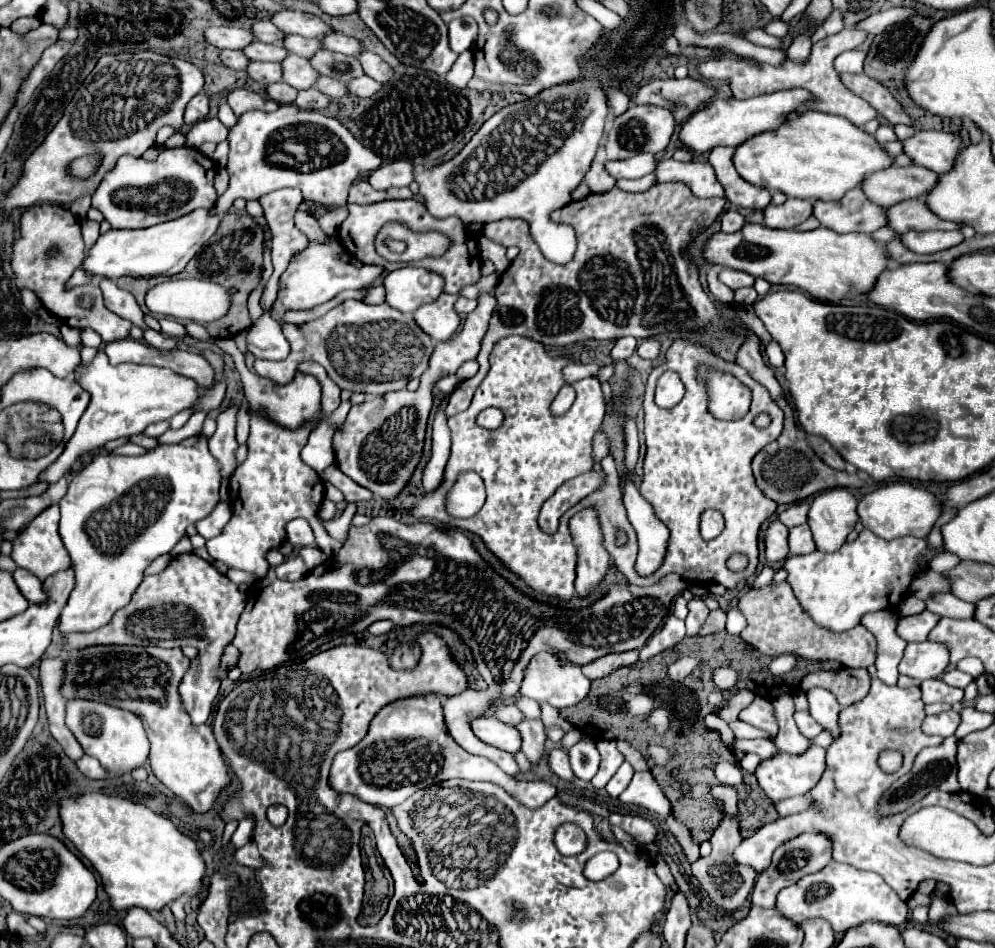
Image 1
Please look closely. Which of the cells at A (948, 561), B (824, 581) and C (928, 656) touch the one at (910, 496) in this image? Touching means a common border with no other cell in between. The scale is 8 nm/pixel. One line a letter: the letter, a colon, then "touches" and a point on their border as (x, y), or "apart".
A: apart
B: touches (892, 538)
C: apart

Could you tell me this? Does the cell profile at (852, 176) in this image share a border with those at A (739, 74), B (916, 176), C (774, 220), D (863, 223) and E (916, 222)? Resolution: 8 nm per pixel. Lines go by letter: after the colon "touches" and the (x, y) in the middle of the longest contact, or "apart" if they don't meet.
A: touches (838, 115)
B: touches (875, 173)
C: touches (800, 198)
D: touches (839, 199)
E: apart

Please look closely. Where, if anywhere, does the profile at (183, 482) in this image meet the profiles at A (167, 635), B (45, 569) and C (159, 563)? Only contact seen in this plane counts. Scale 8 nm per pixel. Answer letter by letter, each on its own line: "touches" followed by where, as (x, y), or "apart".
A: touches (112, 616)
B: touches (61, 537)
C: touches (153, 560)

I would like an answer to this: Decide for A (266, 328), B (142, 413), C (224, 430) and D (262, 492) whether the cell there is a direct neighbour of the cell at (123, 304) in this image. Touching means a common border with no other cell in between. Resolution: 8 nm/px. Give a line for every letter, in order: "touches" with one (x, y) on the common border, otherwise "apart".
A: apart
B: apart
C: apart
D: apart

